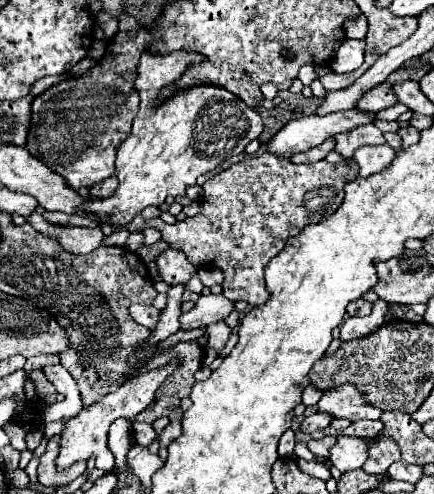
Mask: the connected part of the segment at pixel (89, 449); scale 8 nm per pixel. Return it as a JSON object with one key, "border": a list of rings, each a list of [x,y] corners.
{"border":[[[171,361],[165,367],[147,371],[145,375],[137,375],[137,377],[125,381],[117,391],[105,395],[103,399],[99,399],[97,403],[93,403],[89,407],[83,407],[75,417],[71,417],[67,421],[67,425],[65,425],[65,429],[61,431],[61,453],[57,457],[57,467],[59,469],[65,469],[65,467],[73,465],[79,459],[91,459],[91,457],[95,457],[97,459],[97,469],[111,471],[113,465],[115,465],[115,457],[113,457],[113,453],[107,447],[107,431],[109,431],[109,425],[115,419],[119,419],[119,417],[125,417],[125,419],[131,419],[133,421],[145,407],[149,407],[149,403],[155,399],[155,391],[163,385],[163,381],[177,367],[179,367],[179,363]]]}

